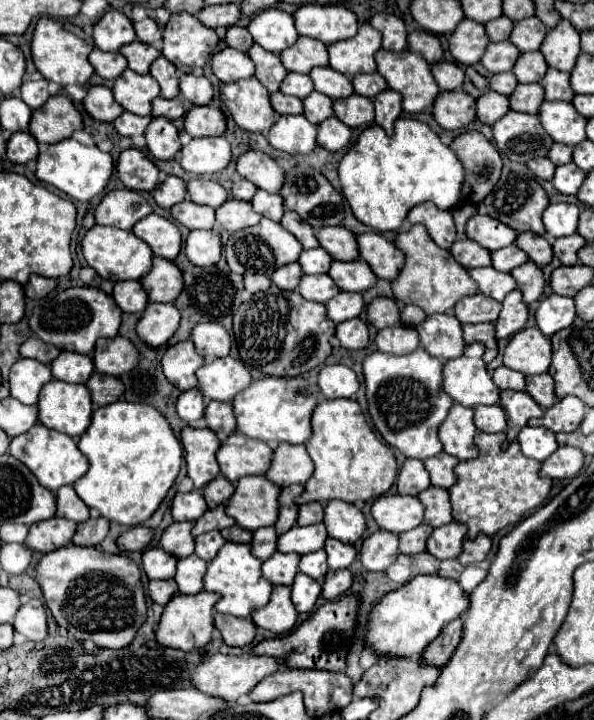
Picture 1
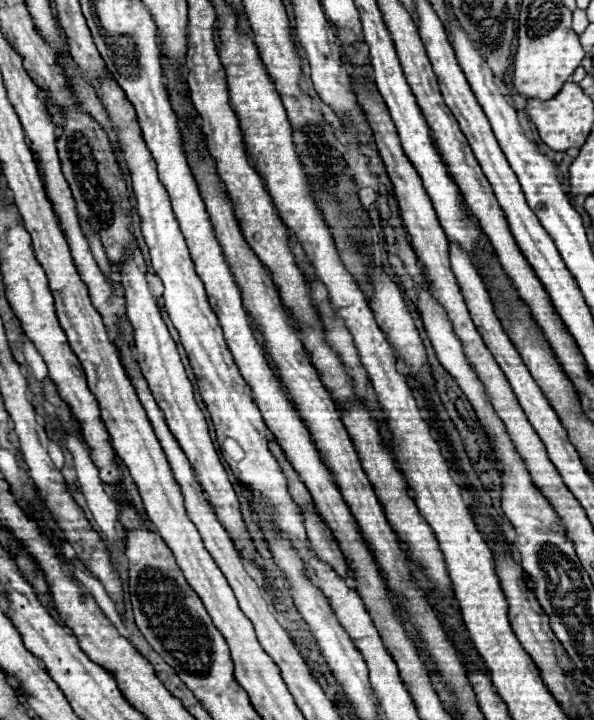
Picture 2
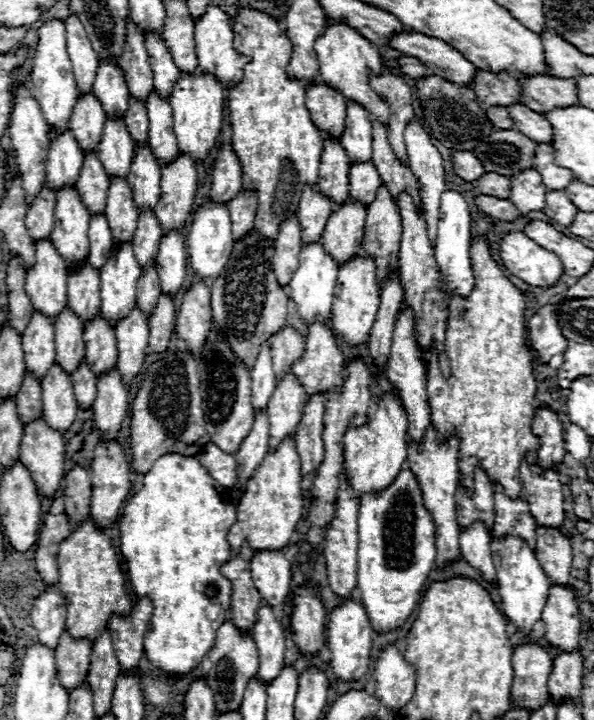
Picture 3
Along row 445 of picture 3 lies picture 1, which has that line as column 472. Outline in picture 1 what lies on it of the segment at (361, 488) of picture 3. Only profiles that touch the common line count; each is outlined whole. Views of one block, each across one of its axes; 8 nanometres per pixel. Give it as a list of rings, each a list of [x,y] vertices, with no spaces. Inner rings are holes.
[[[474,342],[466,346],[462,356],[458,356],[456,360],[448,360],[444,364],[442,388],[448,396],[452,396],[454,402],[464,402],[464,406],[470,408],[498,402],[500,390],[488,376],[482,354],[484,344]]]

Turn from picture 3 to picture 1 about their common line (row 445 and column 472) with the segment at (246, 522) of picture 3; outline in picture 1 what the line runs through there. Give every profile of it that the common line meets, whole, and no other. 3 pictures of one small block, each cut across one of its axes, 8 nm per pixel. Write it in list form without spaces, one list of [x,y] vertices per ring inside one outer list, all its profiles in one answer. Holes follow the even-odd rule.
[[[416,224],[408,232],[400,232],[394,244],[404,252],[406,258],[400,274],[392,280],[394,300],[402,302],[404,306],[406,304],[420,306],[426,314],[434,314],[434,312],[450,312],[458,300],[476,294],[478,288],[476,282],[468,276],[468,270],[452,258],[450,250],[436,246],[430,240],[424,226]]]

